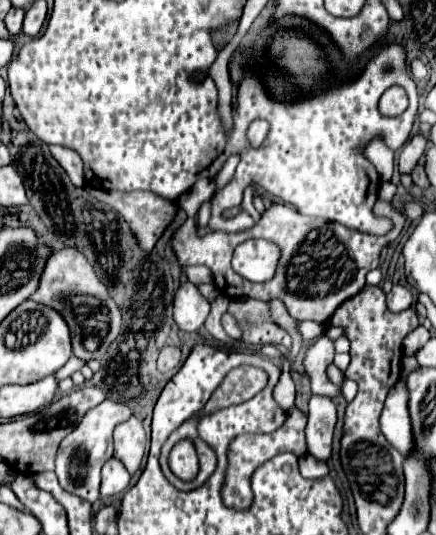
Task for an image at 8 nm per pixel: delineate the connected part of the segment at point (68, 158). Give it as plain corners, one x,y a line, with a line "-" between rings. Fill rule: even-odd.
59,145
49,147
49,149
51,149
53,157
61,163
61,167
67,171
67,175
69,175
71,181
73,181
73,185
83,187
85,179
83,179
83,163
81,163
81,157
79,157
75,151
65,149
65,147
59,147

